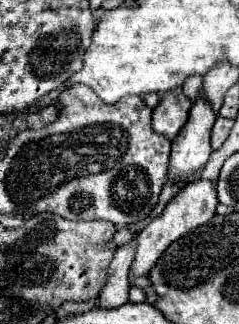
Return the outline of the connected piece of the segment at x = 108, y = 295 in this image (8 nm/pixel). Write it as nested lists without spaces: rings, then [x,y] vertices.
[[[132,238],[128,244],[118,246],[114,252],[114,258],[108,268],[108,280],[106,286],[100,292],[100,304],[102,308],[116,308],[128,302],[128,290],[130,290],[130,266],[134,262],[134,250],[136,250],[136,238]]]

